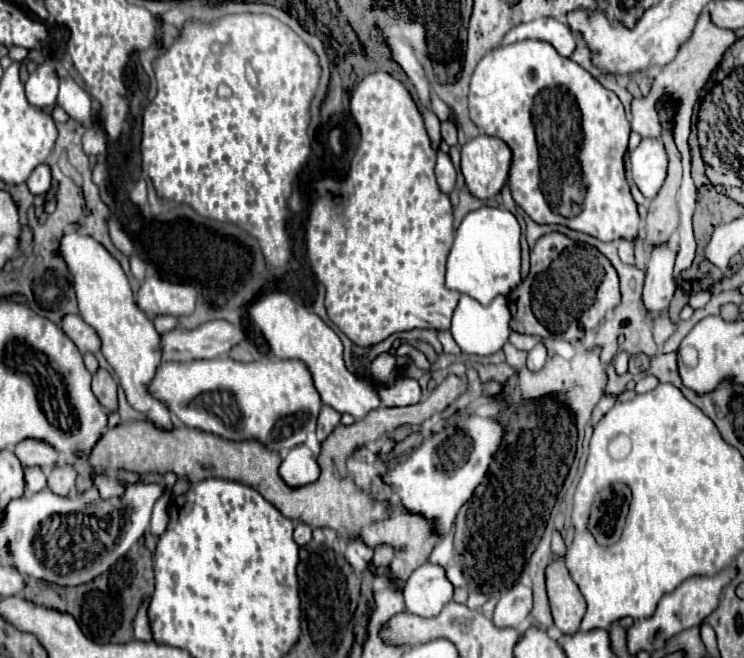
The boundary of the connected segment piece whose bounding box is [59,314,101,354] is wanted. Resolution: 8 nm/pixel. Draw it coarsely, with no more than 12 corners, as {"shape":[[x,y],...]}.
{"shape":[[77,314],[65,316],[59,328],[81,354],[97,354],[101,340]]}

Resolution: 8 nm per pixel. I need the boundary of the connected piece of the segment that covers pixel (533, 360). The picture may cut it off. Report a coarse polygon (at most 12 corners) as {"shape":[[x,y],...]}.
{"shape":[[537,344],[527,356],[527,368],[537,372],[547,362],[547,350]]}

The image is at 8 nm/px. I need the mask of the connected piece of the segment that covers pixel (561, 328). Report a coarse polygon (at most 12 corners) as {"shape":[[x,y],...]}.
{"shape":[[551,232],[507,300],[515,332],[581,340],[621,302],[597,248]]}

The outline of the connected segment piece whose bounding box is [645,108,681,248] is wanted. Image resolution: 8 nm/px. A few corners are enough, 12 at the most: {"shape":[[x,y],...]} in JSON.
{"shape":[[673,108],[659,110],[669,156],[667,180],[645,216],[645,242],[667,244],[679,226],[675,194],[681,154],[669,136]]}

